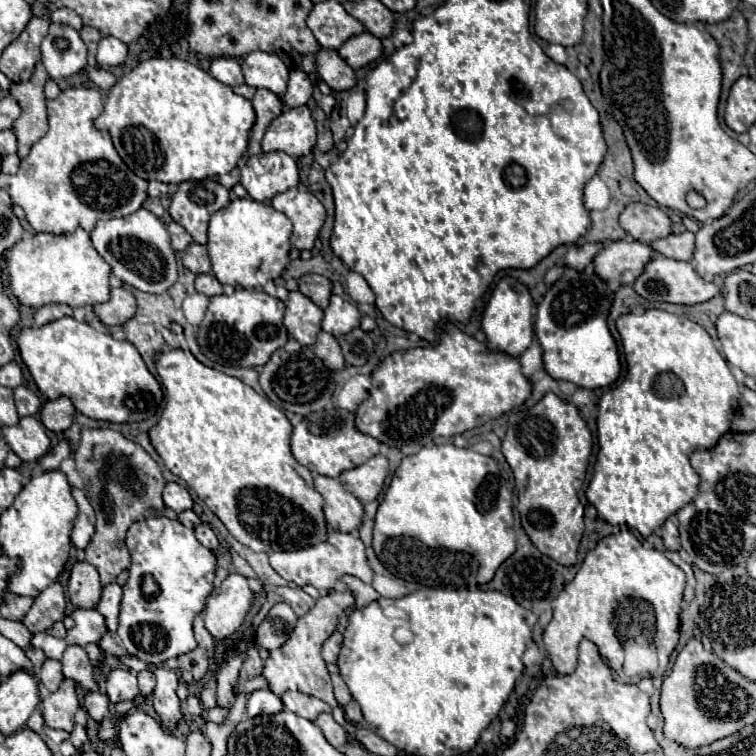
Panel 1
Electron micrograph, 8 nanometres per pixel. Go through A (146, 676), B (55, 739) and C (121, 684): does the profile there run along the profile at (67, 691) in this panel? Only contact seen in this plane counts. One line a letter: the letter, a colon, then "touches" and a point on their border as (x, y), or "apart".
A: apart
B: touches (56, 728)
C: apart

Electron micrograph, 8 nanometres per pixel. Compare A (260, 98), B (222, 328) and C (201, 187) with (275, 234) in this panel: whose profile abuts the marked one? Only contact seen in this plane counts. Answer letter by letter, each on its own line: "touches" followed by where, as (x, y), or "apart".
A: apart
B: touches (247, 287)
C: touches (211, 217)

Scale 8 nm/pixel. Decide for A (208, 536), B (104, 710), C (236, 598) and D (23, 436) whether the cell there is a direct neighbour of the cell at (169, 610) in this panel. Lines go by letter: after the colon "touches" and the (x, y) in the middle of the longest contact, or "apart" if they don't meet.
A: touches (200, 542)
B: apart
C: touches (206, 600)
D: apart

